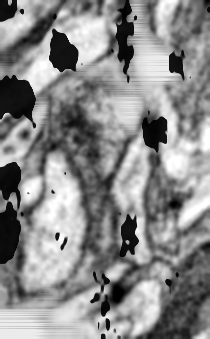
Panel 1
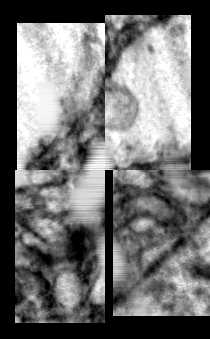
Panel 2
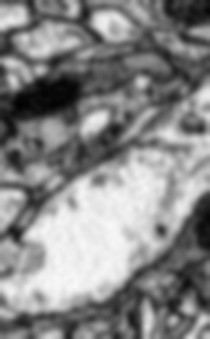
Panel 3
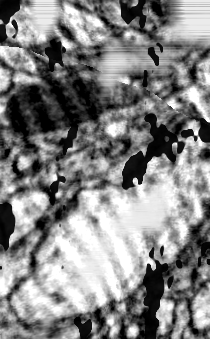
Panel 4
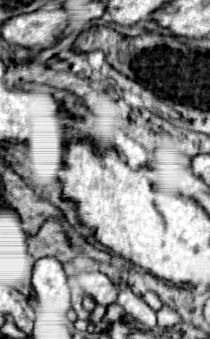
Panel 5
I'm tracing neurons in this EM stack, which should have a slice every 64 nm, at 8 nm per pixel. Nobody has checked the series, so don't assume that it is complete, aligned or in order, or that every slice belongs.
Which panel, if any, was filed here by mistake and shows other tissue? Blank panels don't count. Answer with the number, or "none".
1

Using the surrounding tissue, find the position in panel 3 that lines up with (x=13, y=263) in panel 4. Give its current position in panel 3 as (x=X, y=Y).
(x=1, y=249)

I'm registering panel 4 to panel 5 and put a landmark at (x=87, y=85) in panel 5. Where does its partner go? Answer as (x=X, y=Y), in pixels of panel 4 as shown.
(x=166, y=115)

